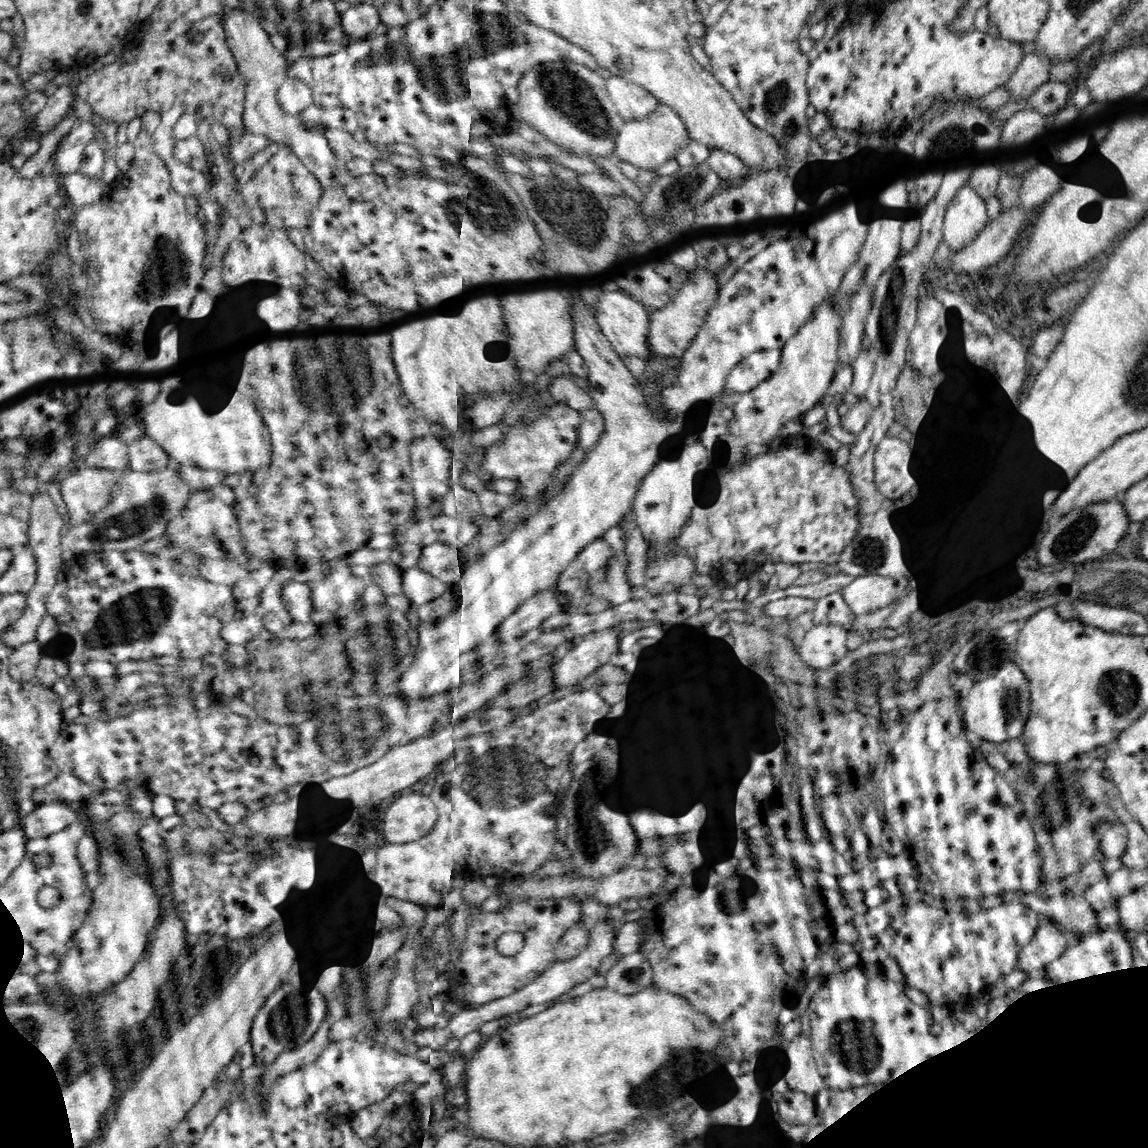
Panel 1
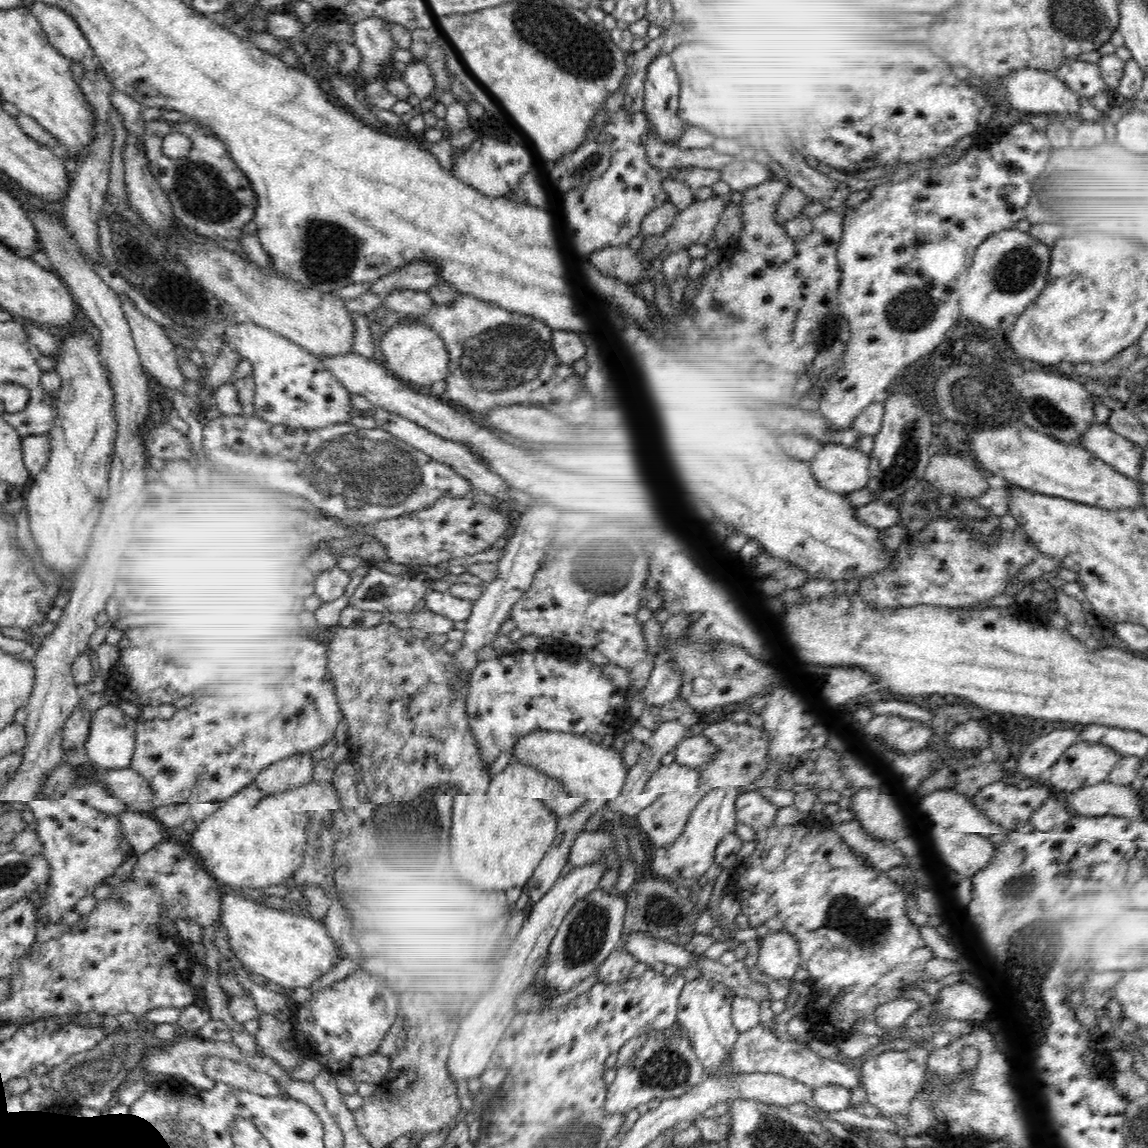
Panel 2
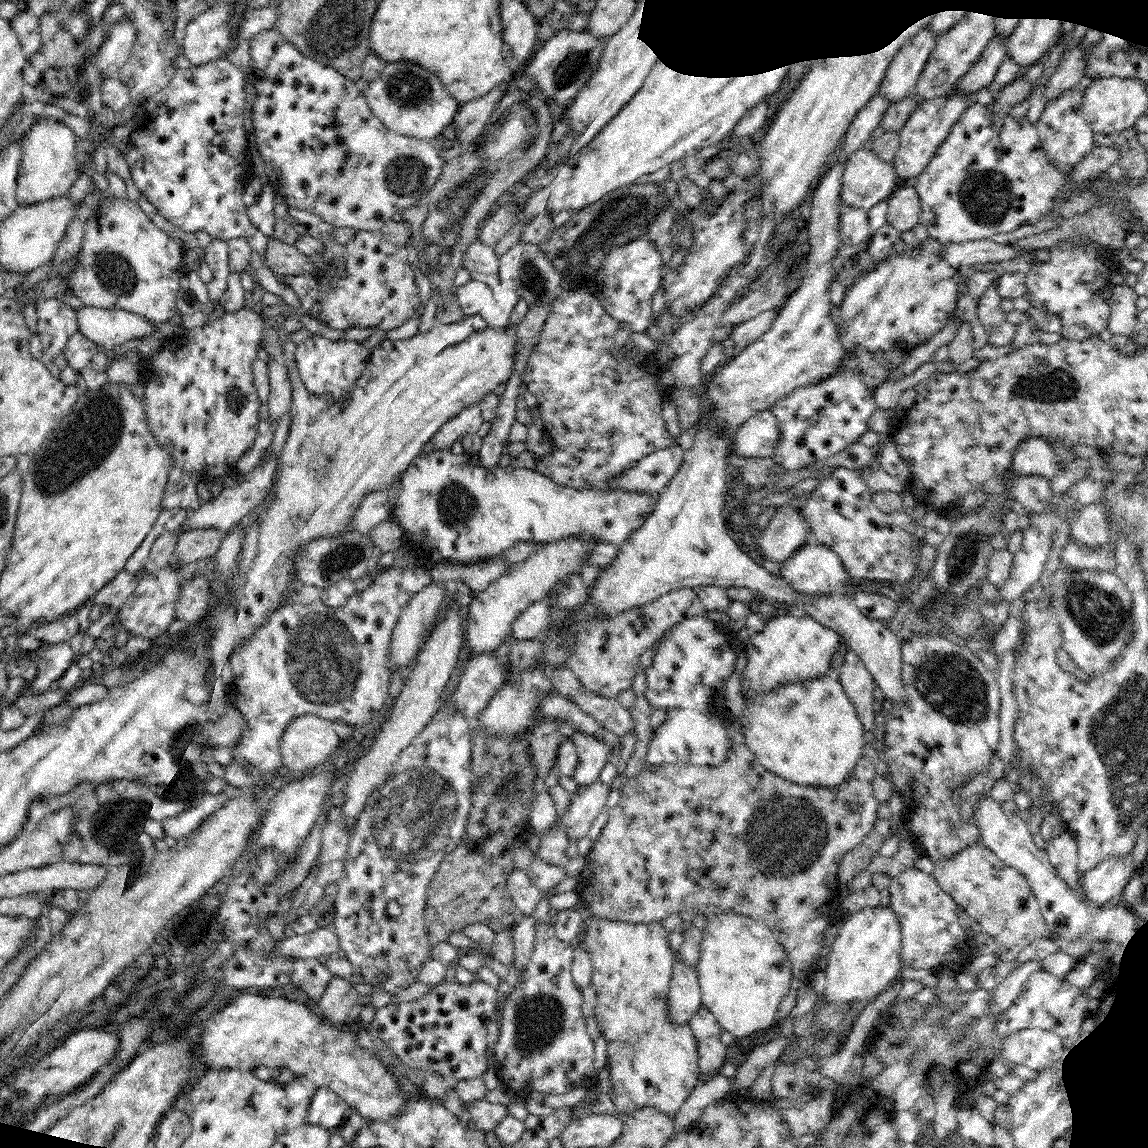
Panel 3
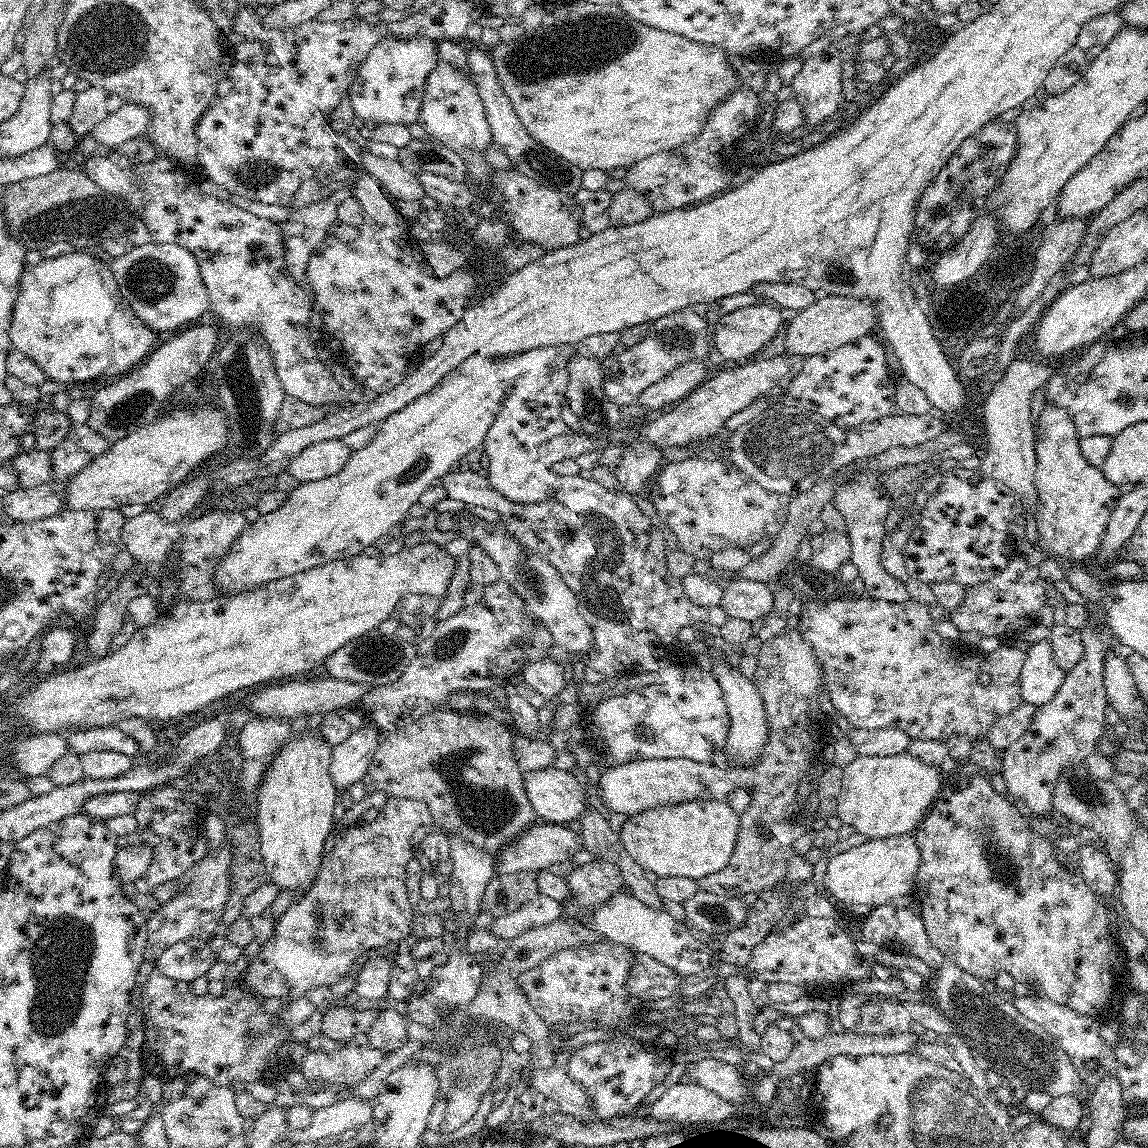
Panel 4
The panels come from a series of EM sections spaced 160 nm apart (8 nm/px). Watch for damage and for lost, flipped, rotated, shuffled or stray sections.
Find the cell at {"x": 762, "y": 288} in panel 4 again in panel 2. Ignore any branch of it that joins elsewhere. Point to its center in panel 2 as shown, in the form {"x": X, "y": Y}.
{"x": 420, "y": 276}

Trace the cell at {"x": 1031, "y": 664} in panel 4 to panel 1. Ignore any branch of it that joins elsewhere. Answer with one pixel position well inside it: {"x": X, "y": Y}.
{"x": 20, "y": 576}

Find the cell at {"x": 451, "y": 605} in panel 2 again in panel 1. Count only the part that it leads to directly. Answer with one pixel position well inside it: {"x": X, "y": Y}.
{"x": 448, "y": 564}

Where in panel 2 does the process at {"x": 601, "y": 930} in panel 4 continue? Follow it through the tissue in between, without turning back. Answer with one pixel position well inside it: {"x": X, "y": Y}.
{"x": 475, "y": 1040}

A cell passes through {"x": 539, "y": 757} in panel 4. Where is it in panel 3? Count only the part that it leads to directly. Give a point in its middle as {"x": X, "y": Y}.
{"x": 788, "y": 533}

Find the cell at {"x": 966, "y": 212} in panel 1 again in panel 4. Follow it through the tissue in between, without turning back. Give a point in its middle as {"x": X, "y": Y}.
{"x": 103, "y": 764}

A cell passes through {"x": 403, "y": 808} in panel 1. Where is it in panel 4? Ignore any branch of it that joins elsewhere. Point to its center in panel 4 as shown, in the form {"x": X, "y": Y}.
{"x": 743, "y": 333}

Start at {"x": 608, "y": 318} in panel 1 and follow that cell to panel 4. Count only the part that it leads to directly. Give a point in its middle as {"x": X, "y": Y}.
{"x": 557, "y": 795}

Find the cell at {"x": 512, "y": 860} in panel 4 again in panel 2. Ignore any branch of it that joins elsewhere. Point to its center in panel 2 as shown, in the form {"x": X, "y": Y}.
{"x": 585, "y": 849}

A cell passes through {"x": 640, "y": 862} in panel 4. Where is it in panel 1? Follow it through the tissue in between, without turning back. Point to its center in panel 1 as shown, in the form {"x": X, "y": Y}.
{"x": 449, "y": 361}

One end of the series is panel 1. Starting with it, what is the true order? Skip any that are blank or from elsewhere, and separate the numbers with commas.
1, 3, 2, 4

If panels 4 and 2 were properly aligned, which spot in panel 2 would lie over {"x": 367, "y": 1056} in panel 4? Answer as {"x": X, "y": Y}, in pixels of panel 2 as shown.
{"x": 777, "y": 1032}

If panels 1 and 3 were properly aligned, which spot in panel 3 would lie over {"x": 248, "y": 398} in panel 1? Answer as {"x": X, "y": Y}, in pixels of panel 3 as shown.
{"x": 762, "y": 927}

